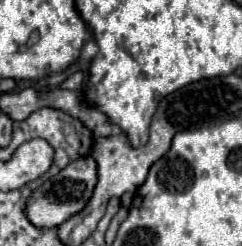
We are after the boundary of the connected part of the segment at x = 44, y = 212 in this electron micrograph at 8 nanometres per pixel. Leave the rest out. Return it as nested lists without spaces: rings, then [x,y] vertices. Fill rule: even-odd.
[[[91,156],[77,158],[75,162],[69,162],[59,174],[51,176],[43,186],[39,186],[31,198],[25,204],[25,216],[27,220],[37,228],[57,228],[67,218],[75,216],[83,206],[87,206],[97,178],[97,166]]]

